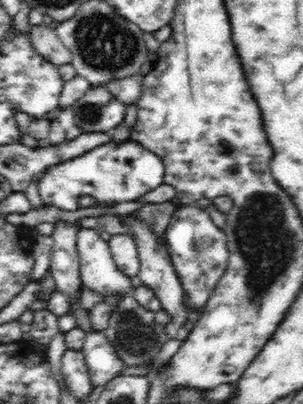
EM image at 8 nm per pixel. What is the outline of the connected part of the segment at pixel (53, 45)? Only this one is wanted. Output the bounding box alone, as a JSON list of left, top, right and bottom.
[29,24,72,67]

